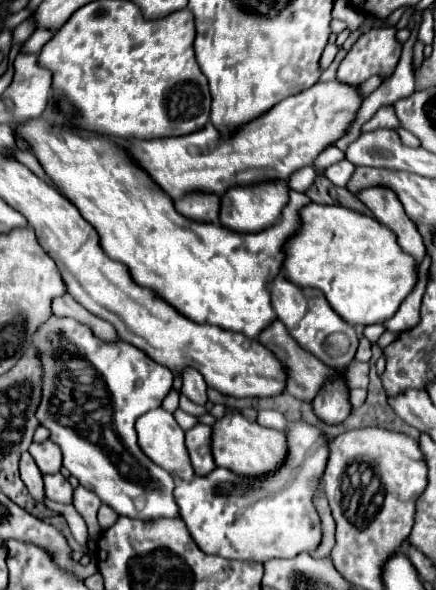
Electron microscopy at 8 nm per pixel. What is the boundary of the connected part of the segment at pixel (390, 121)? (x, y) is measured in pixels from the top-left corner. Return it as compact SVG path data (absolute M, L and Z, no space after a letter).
M383 105L371 121L367 121L361 131L373 131L373 129L379 129L379 127L389 127L389 129L395 129L399 127L399 119L395 117L395 111L391 105Z

